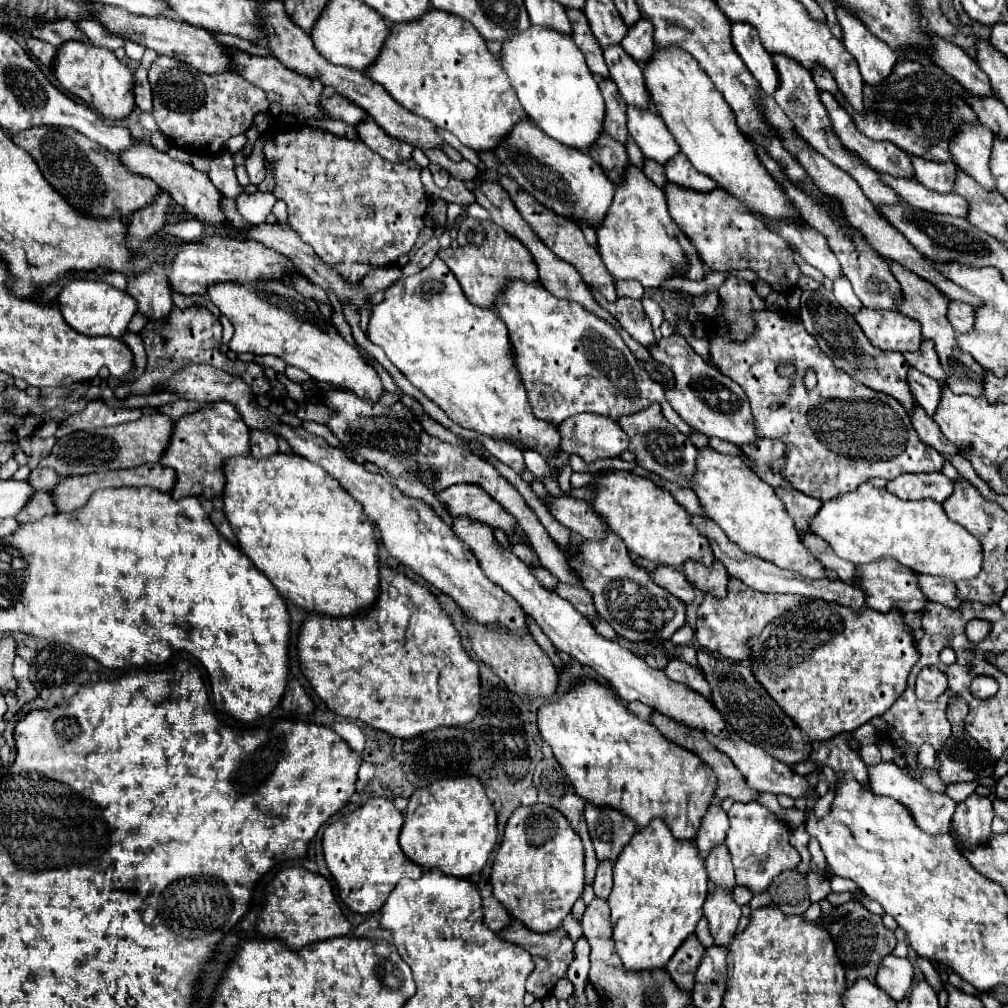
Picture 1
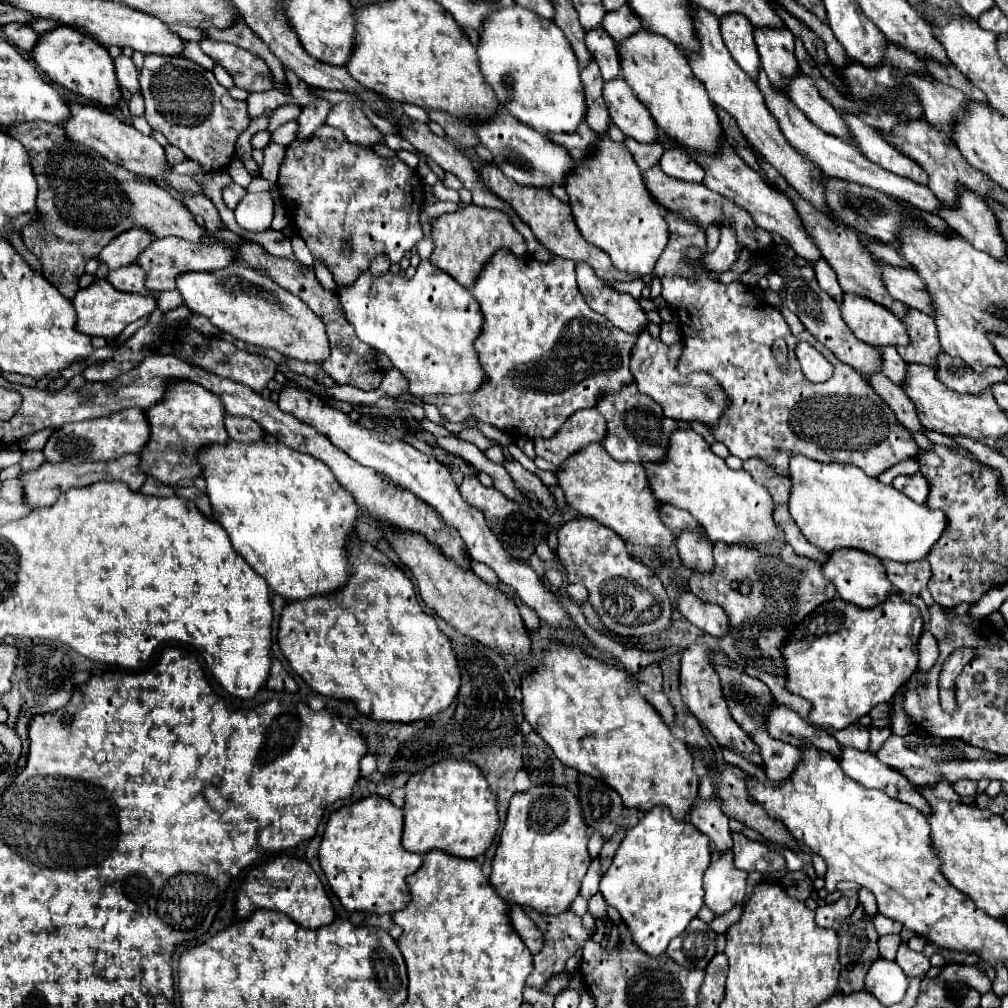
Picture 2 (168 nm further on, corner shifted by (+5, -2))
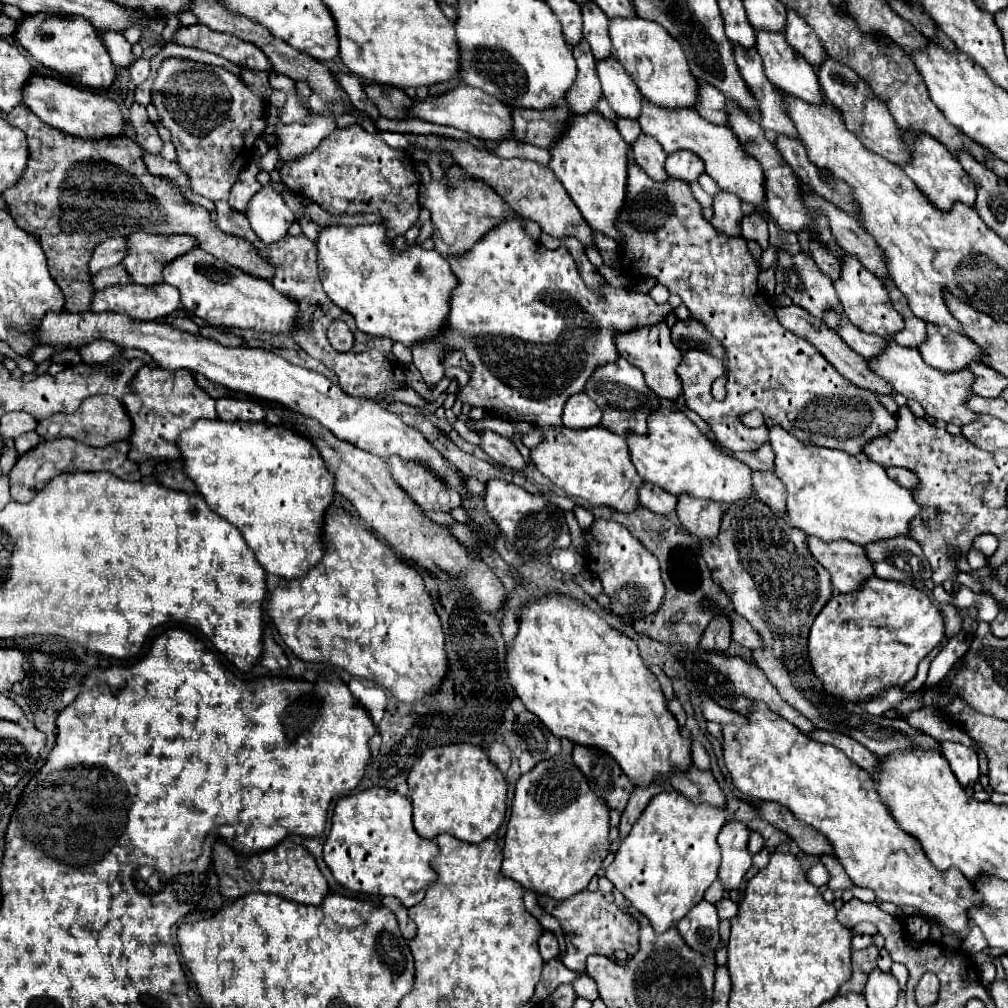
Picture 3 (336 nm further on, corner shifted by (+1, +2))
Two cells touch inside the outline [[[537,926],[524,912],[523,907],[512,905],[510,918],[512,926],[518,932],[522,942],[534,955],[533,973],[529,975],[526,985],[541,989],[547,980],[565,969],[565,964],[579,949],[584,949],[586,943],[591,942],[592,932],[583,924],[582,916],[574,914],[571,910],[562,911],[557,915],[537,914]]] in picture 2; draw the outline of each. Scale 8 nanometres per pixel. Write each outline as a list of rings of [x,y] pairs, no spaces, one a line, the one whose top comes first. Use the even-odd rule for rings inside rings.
[[[512,905],[510,907],[510,918],[514,930],[518,932],[522,942],[529,948],[529,951],[533,955],[541,953],[544,945],[544,935],[524,912],[523,907]]]
[[[571,910],[562,911],[557,915],[537,914],[537,926],[544,935],[544,945],[541,953],[534,955],[533,973],[529,975],[526,985],[541,989],[547,980],[565,969],[565,964],[579,949],[584,949],[586,943],[591,942],[592,932],[583,924],[582,916],[574,914]]]

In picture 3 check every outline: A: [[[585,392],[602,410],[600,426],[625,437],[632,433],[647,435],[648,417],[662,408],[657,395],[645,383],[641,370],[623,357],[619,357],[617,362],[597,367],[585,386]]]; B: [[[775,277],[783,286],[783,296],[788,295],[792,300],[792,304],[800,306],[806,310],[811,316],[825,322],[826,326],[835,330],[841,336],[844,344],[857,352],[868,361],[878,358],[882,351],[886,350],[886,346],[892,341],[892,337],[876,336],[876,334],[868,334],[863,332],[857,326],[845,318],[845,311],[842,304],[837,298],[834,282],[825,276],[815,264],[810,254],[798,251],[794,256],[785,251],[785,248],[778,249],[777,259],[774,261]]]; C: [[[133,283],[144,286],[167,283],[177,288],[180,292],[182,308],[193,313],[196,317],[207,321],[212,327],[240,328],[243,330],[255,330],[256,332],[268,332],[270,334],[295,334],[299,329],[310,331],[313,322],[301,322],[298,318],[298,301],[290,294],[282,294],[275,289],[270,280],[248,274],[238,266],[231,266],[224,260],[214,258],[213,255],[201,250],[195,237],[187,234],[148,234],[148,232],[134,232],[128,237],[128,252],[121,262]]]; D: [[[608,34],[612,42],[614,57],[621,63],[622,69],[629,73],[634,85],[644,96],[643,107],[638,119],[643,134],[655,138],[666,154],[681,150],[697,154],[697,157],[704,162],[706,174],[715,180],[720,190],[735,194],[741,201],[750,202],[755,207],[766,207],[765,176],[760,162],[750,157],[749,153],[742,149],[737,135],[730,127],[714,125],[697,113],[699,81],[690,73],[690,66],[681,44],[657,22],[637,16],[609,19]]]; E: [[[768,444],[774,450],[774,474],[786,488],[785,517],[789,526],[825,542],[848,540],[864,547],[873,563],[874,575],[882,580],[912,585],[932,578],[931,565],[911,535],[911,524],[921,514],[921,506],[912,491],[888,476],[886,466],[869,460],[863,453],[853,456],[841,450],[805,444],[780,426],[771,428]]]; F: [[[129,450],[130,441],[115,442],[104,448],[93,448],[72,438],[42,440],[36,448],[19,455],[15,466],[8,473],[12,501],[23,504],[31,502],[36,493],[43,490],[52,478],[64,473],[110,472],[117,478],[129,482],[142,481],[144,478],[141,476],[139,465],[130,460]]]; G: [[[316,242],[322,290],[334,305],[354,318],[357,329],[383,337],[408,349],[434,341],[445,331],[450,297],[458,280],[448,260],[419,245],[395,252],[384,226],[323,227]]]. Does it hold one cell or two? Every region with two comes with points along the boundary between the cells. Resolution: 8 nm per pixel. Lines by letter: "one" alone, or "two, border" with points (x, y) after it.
A: one
B: two, border (844, 318), (829, 310), (823, 316), (824, 320)
C: two, border (198, 247), (193, 247), (175, 257), (164, 267), (161, 271), (164, 282)
D: two, border (644, 99), (646, 98), (654, 105), (660, 105), (667, 109), (692, 108), (695, 110)
E: two, border (911, 537), (892, 537), (870, 542), (863, 546)
F: one
G: one

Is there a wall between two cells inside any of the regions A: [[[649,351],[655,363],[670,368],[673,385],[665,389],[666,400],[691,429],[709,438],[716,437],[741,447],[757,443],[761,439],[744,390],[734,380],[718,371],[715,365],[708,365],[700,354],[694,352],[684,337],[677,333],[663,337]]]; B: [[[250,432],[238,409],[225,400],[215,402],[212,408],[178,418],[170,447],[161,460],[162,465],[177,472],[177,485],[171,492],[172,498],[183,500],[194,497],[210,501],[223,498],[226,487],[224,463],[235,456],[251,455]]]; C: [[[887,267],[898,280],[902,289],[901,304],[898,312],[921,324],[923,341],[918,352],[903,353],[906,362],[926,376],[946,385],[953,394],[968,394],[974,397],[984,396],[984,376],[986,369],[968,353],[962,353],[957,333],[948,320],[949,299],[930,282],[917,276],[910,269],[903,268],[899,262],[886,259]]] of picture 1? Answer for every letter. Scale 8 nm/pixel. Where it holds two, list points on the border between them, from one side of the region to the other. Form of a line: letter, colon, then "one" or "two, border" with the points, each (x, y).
A: one
B: one
C: two, border (923, 339), (928, 338), (933, 342), (938, 361), (945, 369), (943, 383)

